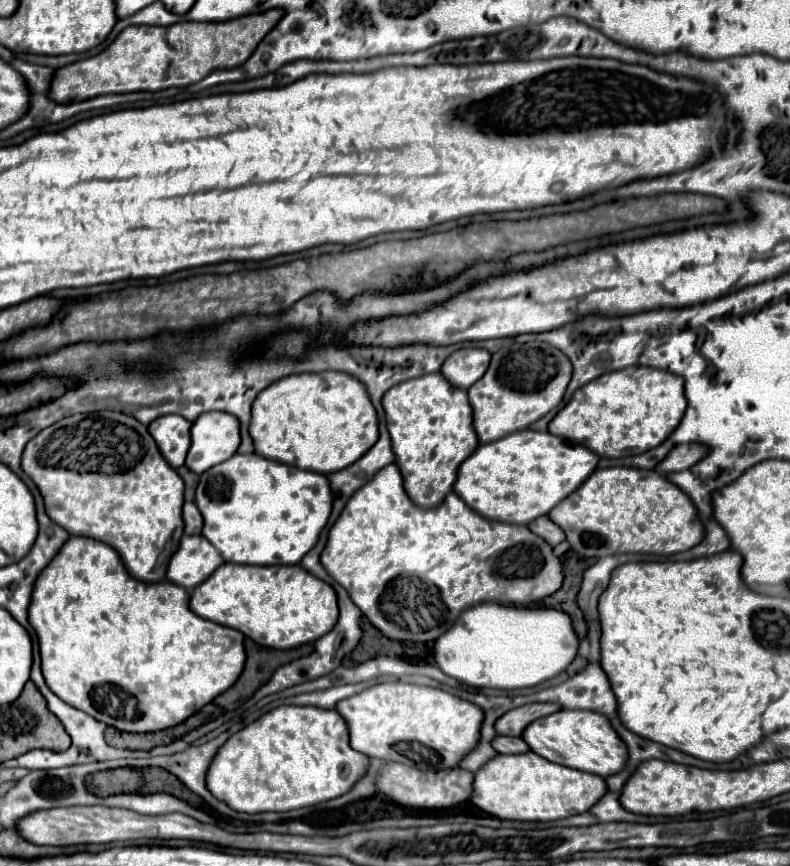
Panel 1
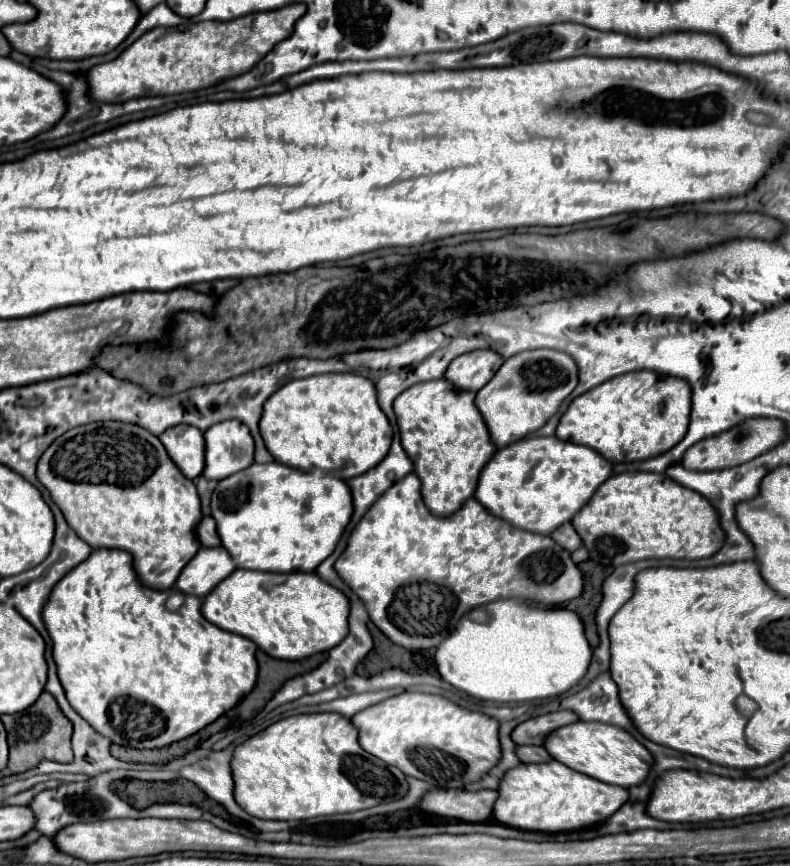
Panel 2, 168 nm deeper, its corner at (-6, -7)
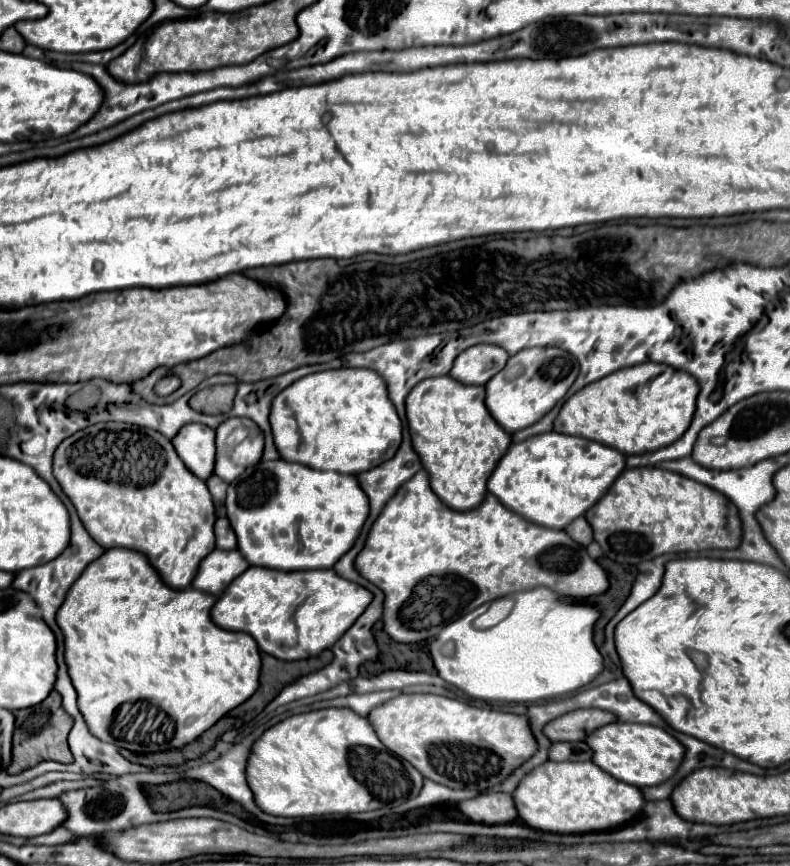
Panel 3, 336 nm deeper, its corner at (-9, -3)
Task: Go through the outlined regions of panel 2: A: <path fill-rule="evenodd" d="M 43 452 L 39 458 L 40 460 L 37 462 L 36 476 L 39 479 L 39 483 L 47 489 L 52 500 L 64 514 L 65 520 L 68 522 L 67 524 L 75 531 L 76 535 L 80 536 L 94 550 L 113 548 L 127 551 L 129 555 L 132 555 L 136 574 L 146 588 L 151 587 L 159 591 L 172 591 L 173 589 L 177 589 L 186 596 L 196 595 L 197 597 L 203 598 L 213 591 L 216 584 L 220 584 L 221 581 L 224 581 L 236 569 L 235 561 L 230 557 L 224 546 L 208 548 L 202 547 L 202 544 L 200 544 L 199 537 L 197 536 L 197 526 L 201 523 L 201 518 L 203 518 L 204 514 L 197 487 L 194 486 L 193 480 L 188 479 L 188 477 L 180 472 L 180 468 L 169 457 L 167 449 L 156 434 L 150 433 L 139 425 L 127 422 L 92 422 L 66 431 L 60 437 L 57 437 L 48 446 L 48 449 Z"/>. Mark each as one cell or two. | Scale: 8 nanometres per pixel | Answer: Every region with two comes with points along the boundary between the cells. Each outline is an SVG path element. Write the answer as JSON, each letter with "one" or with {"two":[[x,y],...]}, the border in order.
{"A":{"two":[[202,547],[181,569],[173,586],[174,588]]}}

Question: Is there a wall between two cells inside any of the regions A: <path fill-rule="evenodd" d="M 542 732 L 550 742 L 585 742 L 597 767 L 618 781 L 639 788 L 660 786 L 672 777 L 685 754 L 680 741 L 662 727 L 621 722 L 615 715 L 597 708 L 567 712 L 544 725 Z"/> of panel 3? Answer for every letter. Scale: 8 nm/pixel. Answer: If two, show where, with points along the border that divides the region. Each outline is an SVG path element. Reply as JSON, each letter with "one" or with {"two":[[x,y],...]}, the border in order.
{"A":{"two":[[616,721],[594,728],[584,737],[584,741]]}}

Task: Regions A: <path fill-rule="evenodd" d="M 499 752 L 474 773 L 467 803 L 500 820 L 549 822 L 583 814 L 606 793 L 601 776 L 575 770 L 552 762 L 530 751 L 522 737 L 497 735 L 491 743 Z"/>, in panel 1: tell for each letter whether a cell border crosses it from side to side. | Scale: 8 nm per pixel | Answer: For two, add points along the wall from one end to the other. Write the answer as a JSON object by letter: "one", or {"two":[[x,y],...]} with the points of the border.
{"A":{"two":[[529,751],[514,754],[499,753]]}}

